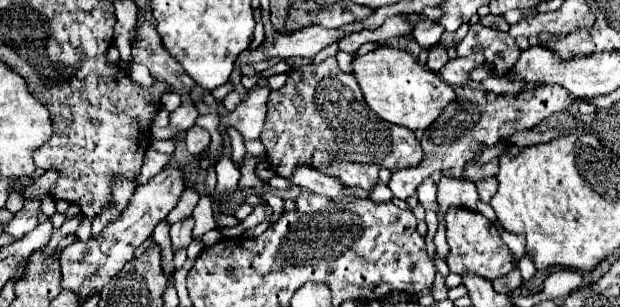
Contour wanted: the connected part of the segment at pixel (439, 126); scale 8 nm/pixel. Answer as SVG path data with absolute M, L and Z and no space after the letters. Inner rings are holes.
M557 85L543 87L543 89L524 89L516 95L493 95L481 89L459 87L455 89L455 95L457 99L451 101L439 113L439 117L429 125L429 129L423 133L421 163L409 169L401 169L389 179L387 185L397 199L409 199L411 195L415 195L419 183L431 177L433 171L439 171L439 173L449 171L455 179L459 179L463 173L463 165L471 157L475 157L481 145L491 147L503 137L529 129L537 125L541 119L565 109L569 103L575 101L575 97L571 97L563 87L557 87Z

